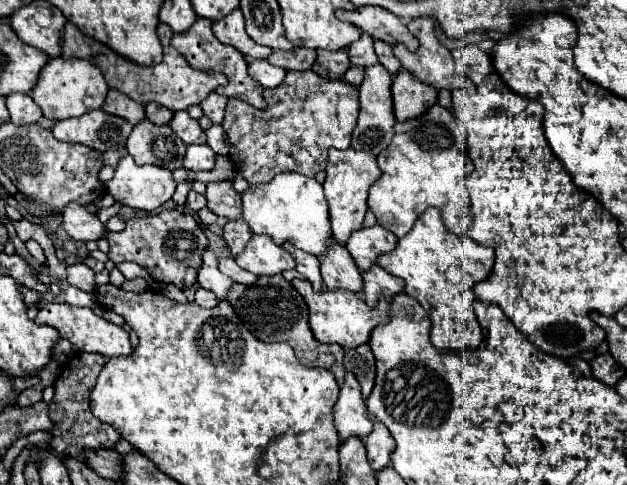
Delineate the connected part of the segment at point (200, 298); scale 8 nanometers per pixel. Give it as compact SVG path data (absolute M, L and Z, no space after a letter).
M199 288L195 293L195 302L201 307L212 309L219 303L219 300L212 292Z

